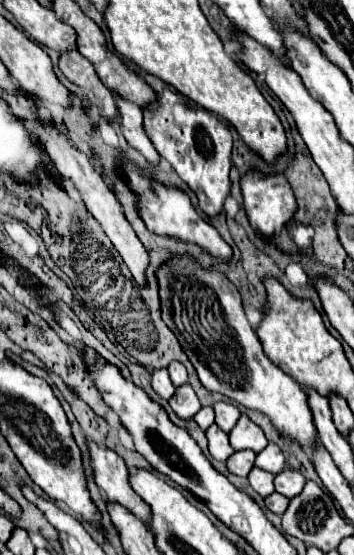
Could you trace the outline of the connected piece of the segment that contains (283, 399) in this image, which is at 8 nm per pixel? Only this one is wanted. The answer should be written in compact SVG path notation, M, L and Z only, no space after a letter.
M188 256L172 258L156 276L160 282L162 320L176 334L202 386L224 394L244 408L264 412L282 436L294 440L304 450L314 450L318 446L318 432L308 406L308 394L294 378L268 360L246 320L236 286L224 274L204 270Z

